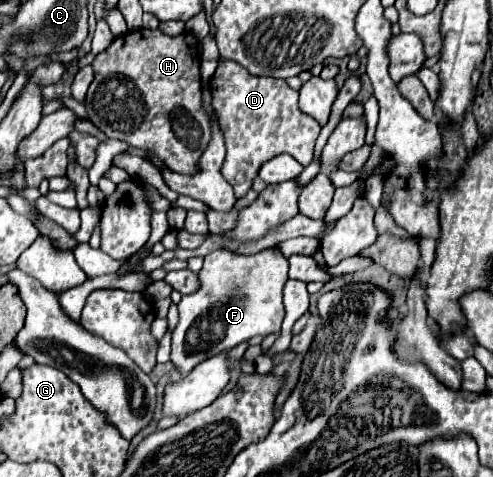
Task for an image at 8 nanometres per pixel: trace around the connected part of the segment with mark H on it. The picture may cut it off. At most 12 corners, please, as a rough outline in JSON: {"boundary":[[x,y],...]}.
{"boundary":[[130,31],[92,63],[88,119],[196,173],[212,139],[198,39]]}

